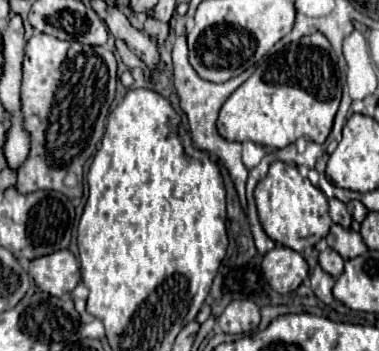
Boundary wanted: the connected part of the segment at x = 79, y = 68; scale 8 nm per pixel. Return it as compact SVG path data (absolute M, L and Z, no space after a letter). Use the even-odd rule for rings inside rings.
M34 34L28 40L26 54L24 54L24 78L22 78L22 118L24 118L24 130L30 136L30 154L24 160L24 164L18 168L18 184L16 184L16 190L20 194L30 194L30 192L36 192L36 190L58 190L58 192L66 194L70 200L82 198L84 164L86 164L86 160L90 160L96 154L96 150L100 146L100 140L102 140L104 130L106 130L106 118L108 118L108 112L110 112L110 104L114 100L114 94L116 94L116 56L106 46L84 46L84 44L78 44L78 42L64 42L64 40L58 40L54 36L46 36L46 34ZM68 172L72 172L76 176L76 180L78 180L76 186L66 186L64 184L64 178L68 176Z

